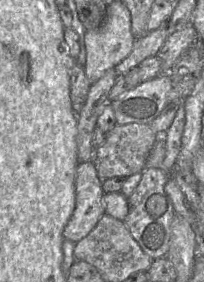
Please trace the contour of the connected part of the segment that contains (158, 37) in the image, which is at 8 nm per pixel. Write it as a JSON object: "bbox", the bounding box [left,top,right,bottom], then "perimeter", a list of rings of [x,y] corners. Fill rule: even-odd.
{"bbox":[114,21,170,77],"perimeter":[[[166,21],[158,29],[150,31],[145,36],[136,39],[131,53],[114,68],[117,77],[126,75],[138,67],[145,59],[157,55],[170,34]]]}

